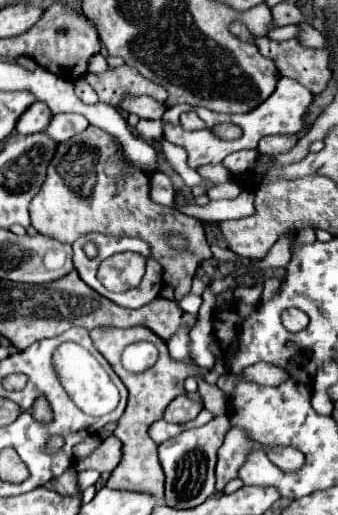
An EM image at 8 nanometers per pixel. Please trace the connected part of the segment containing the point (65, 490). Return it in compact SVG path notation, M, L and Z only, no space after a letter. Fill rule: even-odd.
M71 467L67 469L67 473L63 473L63 477L57 477L55 481L51 481L51 487L57 493L63 493L67 497L75 497L79 495L79 485L77 485L77 471Z

